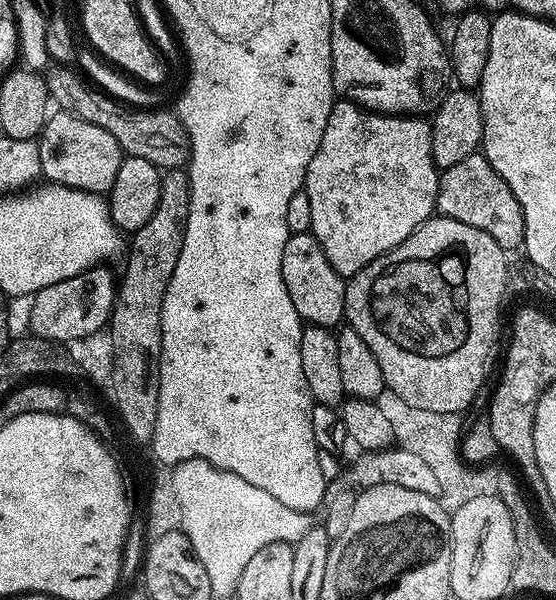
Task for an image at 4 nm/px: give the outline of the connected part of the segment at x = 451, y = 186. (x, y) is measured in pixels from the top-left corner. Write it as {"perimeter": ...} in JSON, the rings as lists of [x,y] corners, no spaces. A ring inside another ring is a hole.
{"perimeter":[[[482,152],[470,153],[461,163],[453,163],[453,167],[440,172],[435,207],[440,217],[457,219],[457,223],[469,223],[469,227],[485,231],[505,251],[518,250],[523,244],[525,219],[521,203],[517,203],[517,195],[513,195],[509,183],[497,175]]]}

